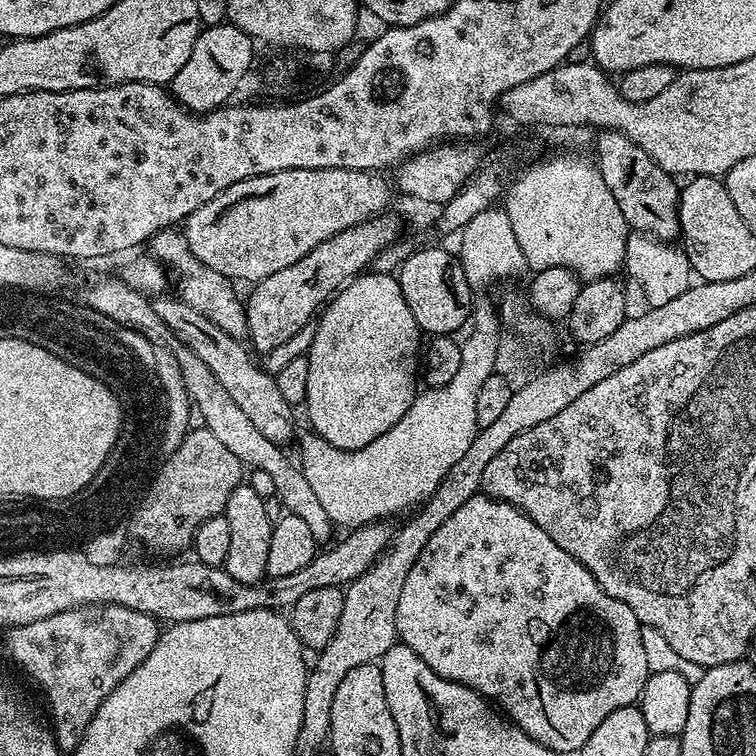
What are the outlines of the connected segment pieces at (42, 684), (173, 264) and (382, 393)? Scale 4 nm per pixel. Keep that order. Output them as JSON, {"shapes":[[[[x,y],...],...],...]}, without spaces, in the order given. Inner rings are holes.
{"shapes":[[[[105,604],[71,608],[38,622],[13,626],[3,636],[9,658],[44,691],[48,708],[52,711],[50,727],[56,738],[56,746],[61,753],[68,754],[80,745],[80,739],[84,737],[98,706],[102,706],[107,696],[148,657],[150,650],[154,650],[154,646],[160,641],[161,631],[161,625],[155,616],[147,616],[126,606]]],[[[175,227],[161,228],[152,236],[150,252],[173,277],[176,275],[177,290],[175,289],[175,291],[178,293],[179,299],[194,306],[194,310],[198,310],[198,314],[210,318],[210,322],[214,322],[214,326],[218,326],[218,330],[230,334],[235,340],[243,341],[247,337],[248,319],[244,309],[245,301],[232,289],[235,288],[233,281],[218,274],[218,270],[210,270],[210,266],[198,262],[198,258],[194,258],[194,254],[186,242],[183,231],[177,230]]],[[[365,271],[356,277],[355,280],[348,281],[339,292],[333,295],[332,299],[324,305],[317,319],[317,333],[314,337],[313,345],[306,355],[306,363],[308,362],[308,381],[304,384],[304,400],[308,403],[308,420],[311,431],[321,436],[326,442],[330,442],[330,446],[341,448],[347,452],[358,450],[362,446],[366,446],[370,442],[374,442],[374,438],[378,438],[382,434],[386,434],[386,430],[390,430],[390,426],[394,426],[394,422],[398,422],[398,418],[402,418],[402,414],[406,414],[406,410],[410,410],[412,400],[418,394],[416,388],[416,380],[418,384],[418,369],[421,367],[422,352],[422,333],[418,322],[414,318],[414,314],[410,314],[410,306],[406,306],[406,298],[402,298],[402,286],[399,279],[395,275],[387,276],[384,272]]]]}

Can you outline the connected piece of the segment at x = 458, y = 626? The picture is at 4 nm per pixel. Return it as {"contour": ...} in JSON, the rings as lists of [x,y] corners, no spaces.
{"contour":[[[483,494],[470,498],[470,502],[464,503],[456,513],[450,514],[450,518],[446,518],[446,522],[442,522],[442,526],[438,526],[438,530],[434,530],[430,542],[426,542],[426,550],[418,554],[418,562],[414,562],[410,575],[402,585],[396,615],[399,643],[410,646],[410,650],[414,650],[414,654],[418,654],[418,658],[430,666],[430,670],[442,674],[442,678],[470,686],[485,700],[498,706],[499,711],[530,738],[542,742],[542,746],[550,746],[550,750],[558,754],[579,753],[586,738],[590,738],[590,734],[594,734],[594,730],[602,723],[602,718],[614,714],[614,710],[631,708],[639,701],[650,675],[646,666],[646,654],[642,651],[641,627],[634,610],[630,610],[626,602],[618,602],[618,598],[610,598],[605,594],[602,586],[598,586],[594,574],[590,574],[590,570],[586,570],[578,558],[566,554],[566,550],[562,550],[562,546],[558,546],[554,538],[550,538],[550,534],[538,526],[538,522],[531,520],[513,504]]]}

